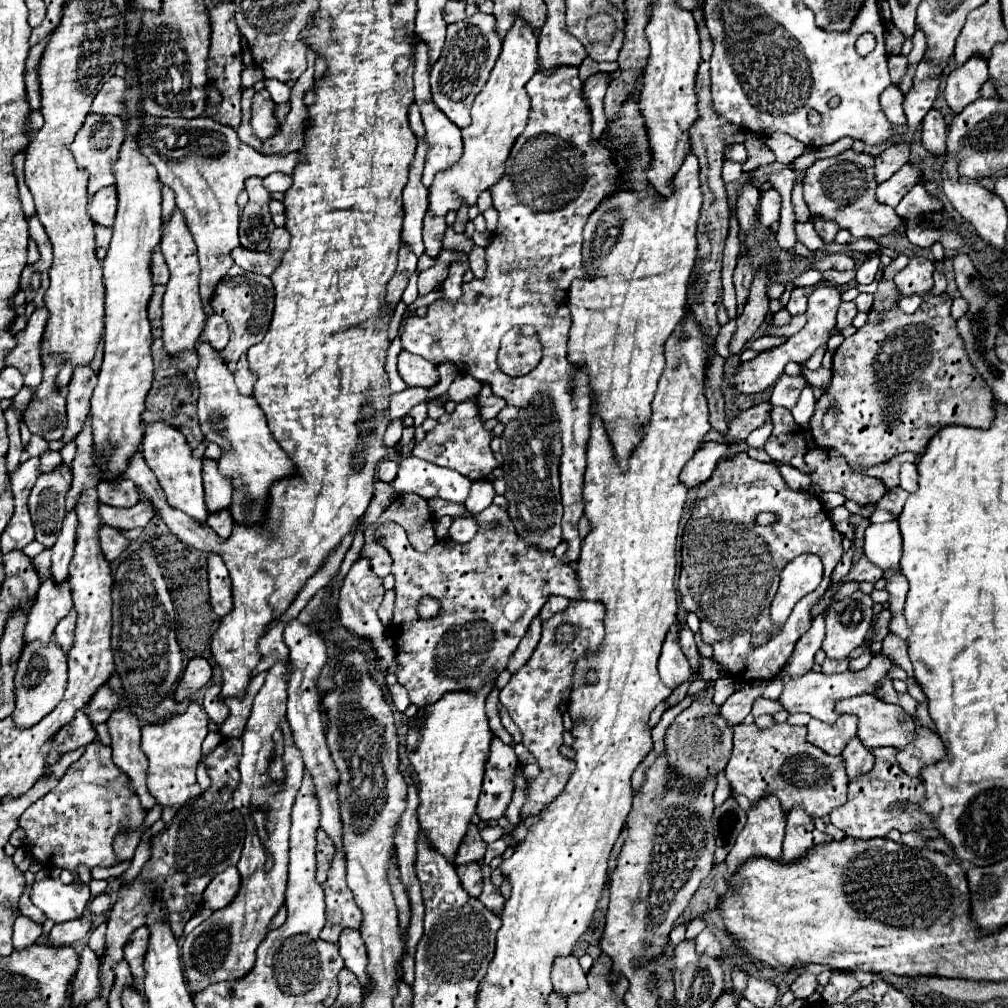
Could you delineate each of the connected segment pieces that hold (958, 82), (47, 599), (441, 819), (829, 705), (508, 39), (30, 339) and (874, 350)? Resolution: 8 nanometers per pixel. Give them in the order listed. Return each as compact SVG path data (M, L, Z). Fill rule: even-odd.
M968 58L946 80L946 102L954 112L960 112L968 102L980 98L980 86L988 80L988 66L984 58Z
M50 574L42 582L36 602L28 612L24 628L24 646L32 642L40 642L46 646L52 640L52 630L70 610L72 610L72 600L68 590L68 580L56 586L56 580Z
M486 682L484 688L476 694L468 692L448 692L444 694L436 704L426 708L426 720L418 730L410 730L406 736L406 754L410 758L410 764L418 776L418 824L420 830L426 834L428 844L446 856L448 862L454 862L456 850L470 826L472 816L476 814L476 802L482 788L482 776L484 776L484 758L490 748L492 730L488 726L488 718L484 712L484 700L488 692L494 688L494 682Z
M878 652L872 656L872 662L858 670L858 672L852 672L852 670L846 670L846 672L840 672L840 674L822 674L822 672L806 672L798 678L784 678L784 692L782 696L778 698L782 702L782 706L794 714L794 712L806 712L810 714L812 718L818 718L826 724L832 724L838 720L840 714L836 714L836 702L840 700L846 700L846 698L852 698L852 696L858 696L858 694L876 694L876 684L882 682L884 678L888 678L888 672L894 668L894 662L890 656Z
M518 18L502 40L502 52L486 86L474 98L470 112L472 124L462 128L462 140L464 140L462 158L448 170L436 174L430 186L430 212L434 216L446 216L446 212L458 210L462 202L466 202L468 206L476 204L478 194L482 190L488 190L500 178L500 174L504 174L504 162L510 154L510 148L514 140L524 132L524 126L528 122L530 102L524 86L536 70L538 70L538 36L532 30L532 26L528 26L528 22Z
M34 310L26 328L14 336L16 348L10 350L4 358L8 366L20 368L24 376L24 386L28 386L32 392L42 382L42 372L44 372L40 346L42 346L46 322L48 322L48 310ZM22 368L28 368L28 370L22 370Z
M948 294L942 296L926 296L920 308L914 314L904 314L898 310L890 310L884 316L868 314L868 322L850 338L846 338L840 348L834 352L832 364L832 382L820 400L816 400L816 410L810 418L810 430L814 442L820 448L838 450L852 472L864 474L866 468L888 462L900 452L922 454L926 450L928 440L948 424L976 426L988 428L994 412L992 398L994 394L982 382L980 374L970 366L968 354L964 350L962 338L956 330L956 320L950 316L952 298ZM830 404L838 404L838 420L832 430L822 428L822 414Z

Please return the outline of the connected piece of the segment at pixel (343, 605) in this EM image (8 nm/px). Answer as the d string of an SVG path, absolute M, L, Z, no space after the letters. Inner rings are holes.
M358 558L352 564L348 576L342 582L340 596L338 596L338 612L340 612L340 620L342 620L342 624L346 628L350 628L356 636L368 638L372 642L372 646L376 650L376 656L380 658L380 664L386 670L390 666L390 662L394 660L394 656L396 656L396 648L394 648L394 644L390 644L390 642L384 640L384 624L380 622L380 618L376 614L376 608L380 606L382 596L384 596L382 580L376 574L372 574L370 562L366 558Z

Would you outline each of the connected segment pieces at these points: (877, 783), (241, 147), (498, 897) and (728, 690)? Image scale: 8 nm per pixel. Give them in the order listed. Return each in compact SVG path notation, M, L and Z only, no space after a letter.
M872 748L872 754L876 758L874 768L868 774L862 774L856 778L856 782L848 784L848 802L830 814L830 822L844 830L846 836L852 838L878 838L888 836L890 830L900 832L916 832L918 828L932 830L934 822L920 810L920 802L924 800L924 784L918 778L910 778L900 770L896 762L896 748Z
M140 114L140 138L136 138L140 144L140 152L156 166L160 184L170 186L176 192L176 206L182 210L188 230L192 232L192 238L198 246L198 262L200 262L200 298L204 306L206 318L212 316L212 294L216 292L218 282L224 278L224 274L232 268L234 260L230 252L240 246L238 242L238 222L240 222L240 210L236 204L238 194L244 190L244 180L250 176L266 178L272 172L284 172L288 176L294 176L294 168L300 162L300 152L288 152L288 154L262 154L244 144L236 130L232 126L224 126L208 116L198 118L156 118L150 114Z
M488 868L488 872L484 872L484 890L482 890L482 894L480 894L480 902L488 908L488 910L492 910L492 912L500 912L502 910L502 906L504 906L504 898L502 898L502 894L498 892L498 886L494 886L492 882L490 882L490 868Z
M718 678L714 680L714 702L720 706L732 694L732 678Z

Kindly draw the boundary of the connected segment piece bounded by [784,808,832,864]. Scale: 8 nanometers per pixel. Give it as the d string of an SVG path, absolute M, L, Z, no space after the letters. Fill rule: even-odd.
M794 808L786 818L786 838L784 838L784 862L796 862L808 854L814 846L826 844L832 838L826 832L818 832L814 822L802 808Z

